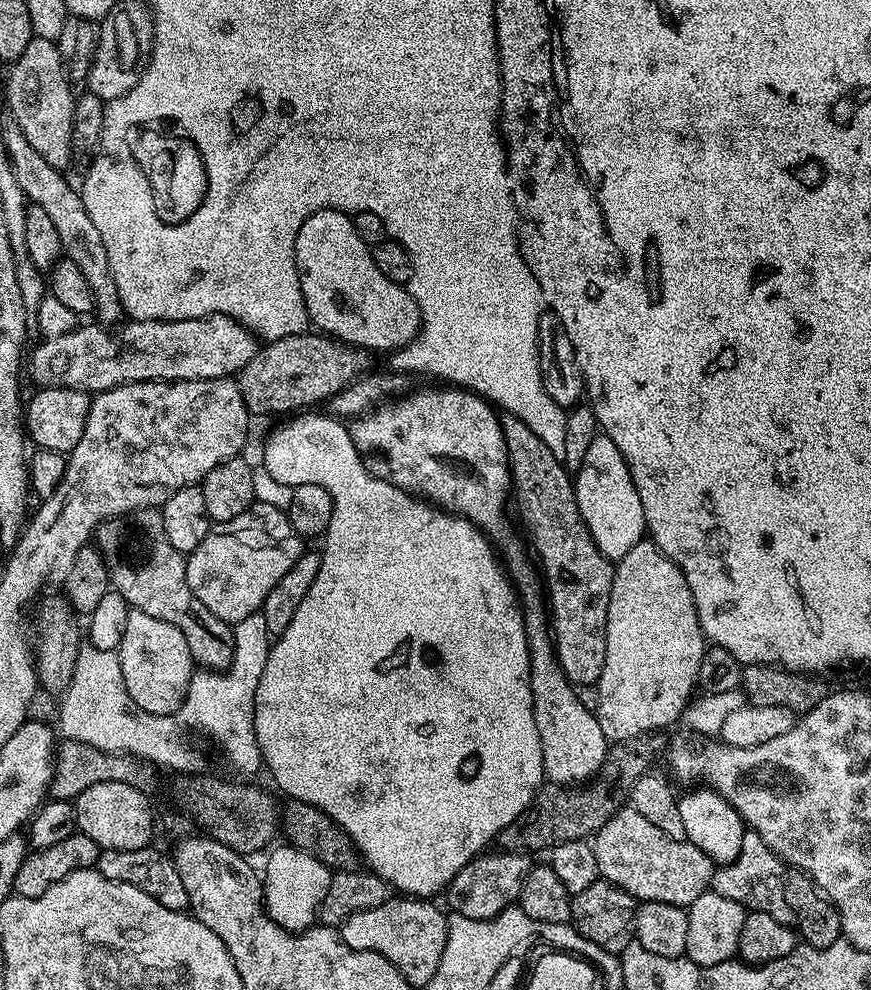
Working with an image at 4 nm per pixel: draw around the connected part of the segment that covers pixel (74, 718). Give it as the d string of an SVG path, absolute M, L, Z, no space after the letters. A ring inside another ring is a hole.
M91 646L81 650L72 684L59 700L61 737L89 744L103 752L134 756L157 769L169 768L172 772L188 772L200 764L173 717L146 714L132 701L130 694L126 694L126 682L122 682L122 666L116 652Z

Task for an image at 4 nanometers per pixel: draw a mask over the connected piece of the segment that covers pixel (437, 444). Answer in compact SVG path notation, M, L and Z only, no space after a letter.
M459 386L436 387L440 388L409 391L353 419L350 424L352 441L364 457L370 474L445 512L466 518L498 549L499 559L522 601L530 654L532 713L542 742L544 775L553 784L583 785L599 772L610 741L602 734L595 712L586 710L578 702L576 688L560 669L556 649L552 647L550 616L546 611L541 577L530 559L525 541L523 544L516 537L504 513L504 507L510 504L512 472L508 468L500 416L493 405L474 392Z

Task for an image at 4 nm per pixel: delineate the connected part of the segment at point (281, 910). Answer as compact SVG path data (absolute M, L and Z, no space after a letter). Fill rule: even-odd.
M281 844L282 846L273 847L266 860L264 872L262 868L262 883L264 886L264 907L275 924L280 928L289 930L303 930L311 927L318 916L318 909L322 898L325 897L326 889L330 884L331 869L328 869L317 859L306 854L305 851L300 851L289 844Z

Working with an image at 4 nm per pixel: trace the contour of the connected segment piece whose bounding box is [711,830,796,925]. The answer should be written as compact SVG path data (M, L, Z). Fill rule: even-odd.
M751 830L745 831L742 838L742 850L738 850L738 858L734 862L719 865L712 874L711 891L722 894L722 898L734 898L748 912L770 914L770 918L783 924L795 925L796 915L790 910L790 902L786 902L784 878L786 865L758 834Z

